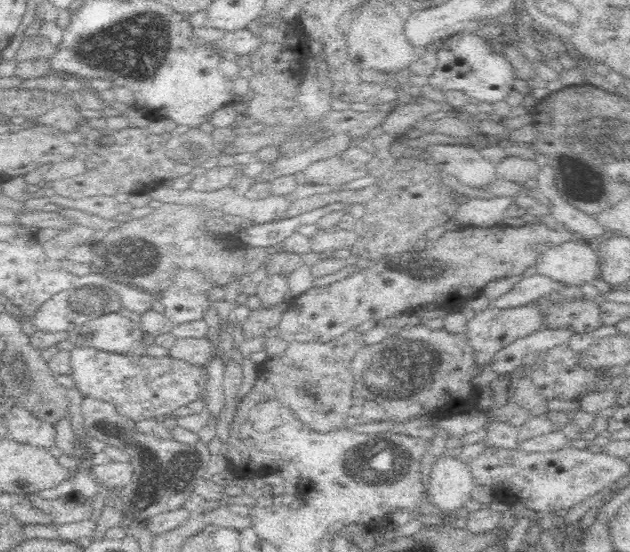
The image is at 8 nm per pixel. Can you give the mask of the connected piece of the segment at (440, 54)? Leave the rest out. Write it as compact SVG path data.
M476 34L460 36L460 42L448 38L448 42L436 52L437 68L427 84L430 84L434 91L460 90L470 100L476 98L481 104L502 102L514 90L514 79L519 76L514 76L513 64L502 56L500 46L502 44L492 44L490 39L486 40Z

